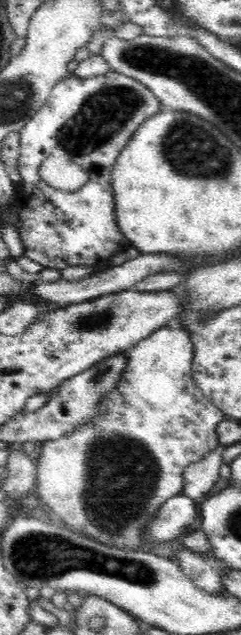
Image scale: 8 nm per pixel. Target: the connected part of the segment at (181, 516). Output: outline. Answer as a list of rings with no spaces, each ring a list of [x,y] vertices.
[[[178,495],[167,498],[157,510],[156,518],[145,527],[145,536],[150,543],[171,540],[175,544],[184,535],[184,530],[199,516],[198,505],[193,498]]]

